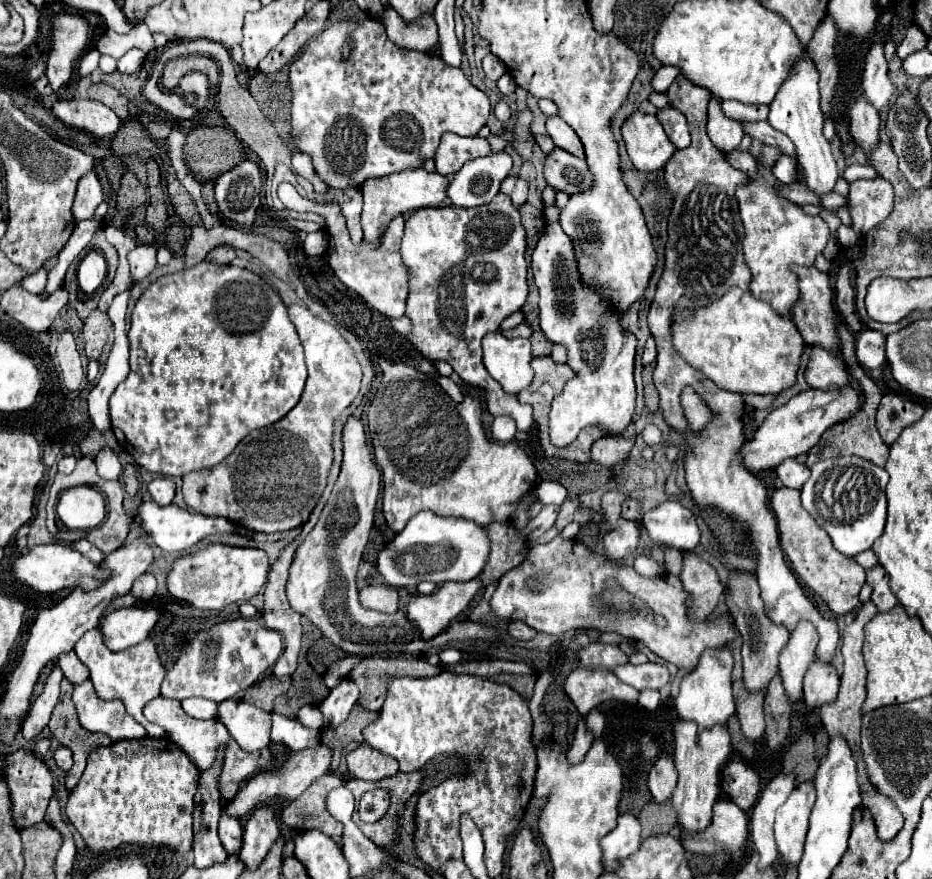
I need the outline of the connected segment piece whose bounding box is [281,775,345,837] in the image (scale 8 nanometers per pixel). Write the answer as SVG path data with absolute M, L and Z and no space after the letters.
M327 775L327 777L321 777L319 781L315 781L299 799L295 799L291 805L287 805L283 811L281 811L281 817L283 817L283 823L285 825L289 825L289 827L293 827L293 829L321 829L325 835L329 835L329 837L341 837L341 833L343 833L343 827L341 829L335 829L337 825L341 825L341 823L337 823L337 821L315 821L315 817L325 817L327 815L327 807L325 807L325 801L327 801L327 795L329 795L329 791L331 789L335 789L335 787L339 787L339 783L343 785L345 781L341 779L341 777L333 777L333 775Z

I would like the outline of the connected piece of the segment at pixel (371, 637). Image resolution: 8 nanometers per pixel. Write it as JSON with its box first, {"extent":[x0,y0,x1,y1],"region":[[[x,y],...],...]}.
{"extent":[285,417,495,657],"region":[[[349,417],[343,429],[343,465],[337,483],[331,491],[327,505],[321,511],[317,525],[305,537],[289,567],[285,593],[291,609],[309,617],[313,625],[317,625],[333,645],[357,657],[379,657],[385,653],[405,653],[405,651],[417,653],[435,647],[445,647],[451,641],[493,639],[495,627],[479,627],[475,623],[461,621],[461,623],[451,623],[449,629],[427,641],[421,637],[415,625],[407,621],[407,615],[403,611],[395,615],[385,615],[365,609],[359,603],[357,585],[353,577],[357,575],[363,549],[369,541],[369,531],[373,525],[379,491],[381,491],[381,473],[367,449],[363,423],[355,417]]]}

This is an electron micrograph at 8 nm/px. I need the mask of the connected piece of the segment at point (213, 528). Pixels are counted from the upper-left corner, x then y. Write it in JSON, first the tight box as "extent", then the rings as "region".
{"extent":[139,501,235,553],"region":[[[153,501],[141,503],[139,507],[139,517],[141,517],[141,527],[143,531],[155,541],[155,545],[159,545],[163,551],[171,551],[171,553],[179,553],[189,549],[191,545],[195,545],[197,541],[201,541],[205,535],[213,535],[213,533],[233,533],[235,525],[227,519],[221,517],[205,517],[187,509],[181,509],[177,505],[167,505],[167,507],[159,507]]]}

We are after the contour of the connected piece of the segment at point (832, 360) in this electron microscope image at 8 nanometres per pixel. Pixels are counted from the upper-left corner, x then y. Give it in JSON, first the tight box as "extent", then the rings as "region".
{"extent":[803,347,847,391],"region":[[[813,347],[811,361],[803,375],[809,387],[823,389],[823,391],[831,387],[843,387],[847,383],[843,361],[833,353],[825,353],[825,349],[819,349],[819,347]]]}

